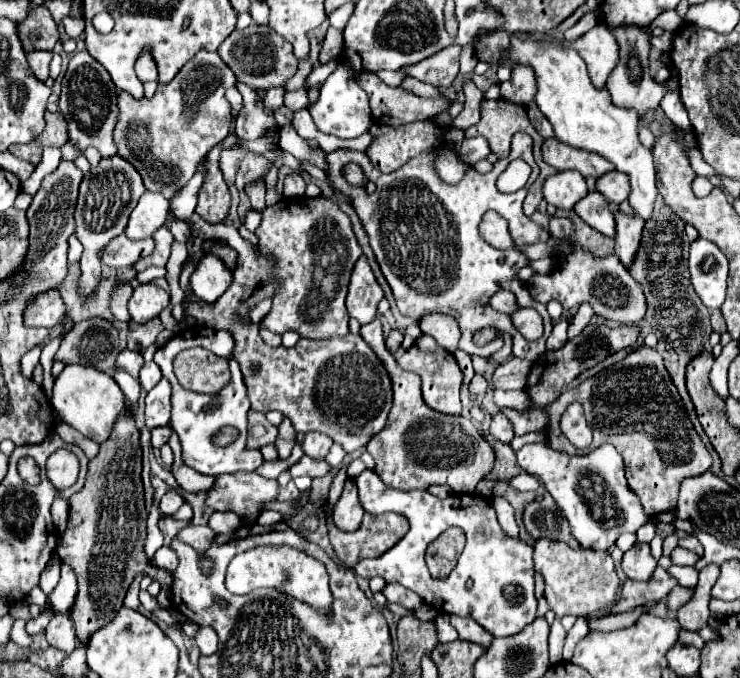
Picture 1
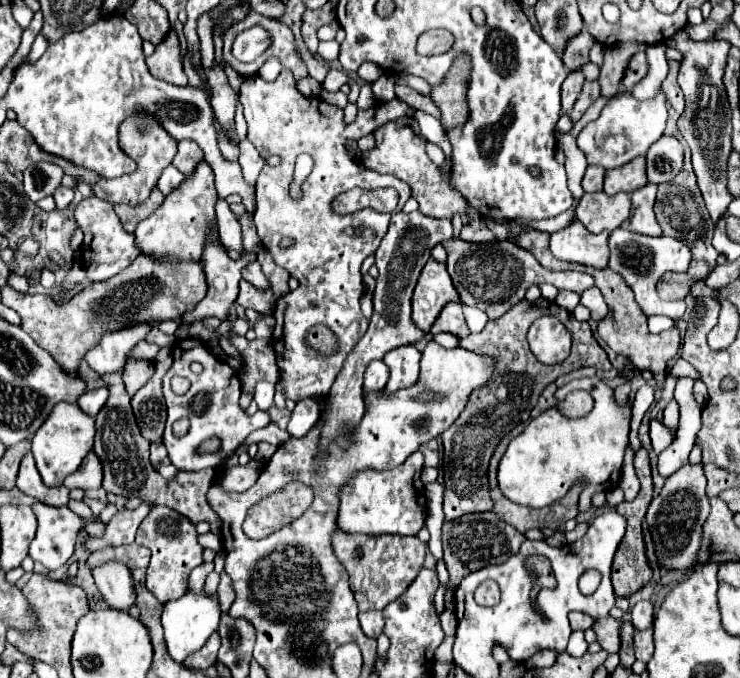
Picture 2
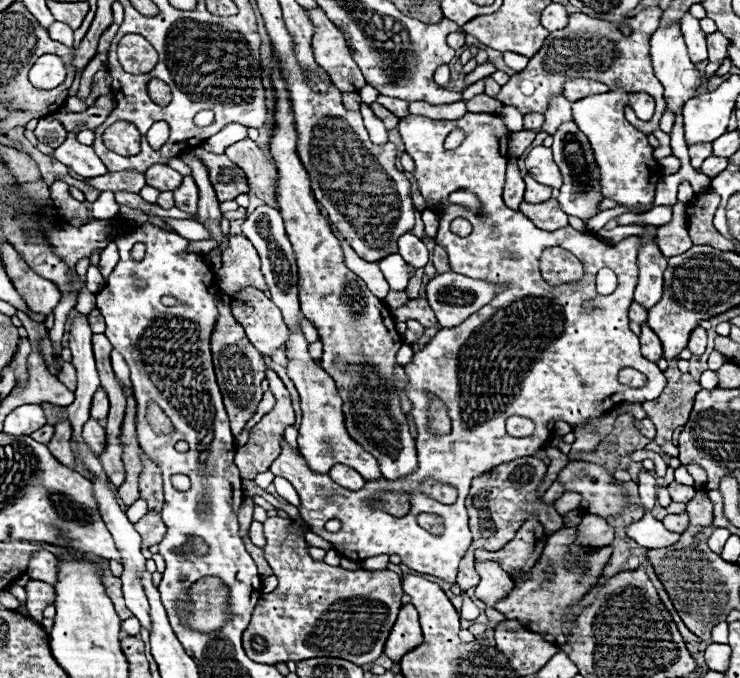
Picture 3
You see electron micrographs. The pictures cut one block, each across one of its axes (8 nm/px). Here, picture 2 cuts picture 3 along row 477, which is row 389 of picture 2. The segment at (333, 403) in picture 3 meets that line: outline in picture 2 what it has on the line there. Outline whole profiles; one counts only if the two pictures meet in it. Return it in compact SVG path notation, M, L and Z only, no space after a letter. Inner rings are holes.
M374 360L370 362L370 366L366 368L364 374L364 396L372 394L372 392L380 392L388 382L388 368L382 360Z

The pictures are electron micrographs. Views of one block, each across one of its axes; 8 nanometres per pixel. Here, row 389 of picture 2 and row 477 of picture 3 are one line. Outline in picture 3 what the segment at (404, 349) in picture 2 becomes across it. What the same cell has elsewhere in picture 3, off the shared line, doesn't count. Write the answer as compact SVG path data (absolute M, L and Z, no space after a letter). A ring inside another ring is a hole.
M274 58L272 62L272 82L276 88L276 116L274 116L274 132L270 138L270 152L274 156L274 162L278 164L278 206L280 206L280 214L284 218L284 226L286 226L286 234L292 242L292 248L296 252L296 260L298 260L298 272L300 272L300 308L302 314L314 322L314 326L320 332L320 342L324 344L324 354L320 358L322 368L334 378L336 388L344 400L344 420L346 420L346 430L350 432L350 436L354 440L358 440L358 444L362 444L370 454L374 454L374 458L380 462L380 470L384 474L386 480L398 480L402 476L410 476L418 470L418 458L416 458L416 448L414 448L414 438L408 430L406 424L406 416L400 412L400 398L394 392L394 384L392 384L392 370L396 366L396 352L402 346L402 338L398 344L398 334L392 328L386 328L386 320L388 326L392 324L392 316L388 312L388 308L384 306L384 302L380 298L376 298L364 284L364 280L360 280L356 274L352 274L346 264L344 264L344 252L340 246L340 240L332 234L326 218L320 214L320 208L314 200L312 188L310 188L310 180L308 180L308 172L304 170L302 162L298 160L296 154L296 130L294 130L294 118L290 116L290 102L288 102L288 92L286 92L286 84L284 78L280 74L280 64ZM334 354L342 354L342 358L348 360L348 374L338 372L338 368L334 366Z

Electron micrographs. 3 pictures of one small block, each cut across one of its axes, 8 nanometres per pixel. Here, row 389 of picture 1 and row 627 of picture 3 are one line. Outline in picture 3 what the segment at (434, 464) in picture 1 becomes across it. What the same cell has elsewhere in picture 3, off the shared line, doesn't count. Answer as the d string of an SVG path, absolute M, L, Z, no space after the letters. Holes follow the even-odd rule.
M412 604L400 608L398 620L384 644L384 654L392 660L400 660L408 648L416 648L422 642L422 630L418 622L418 612Z

